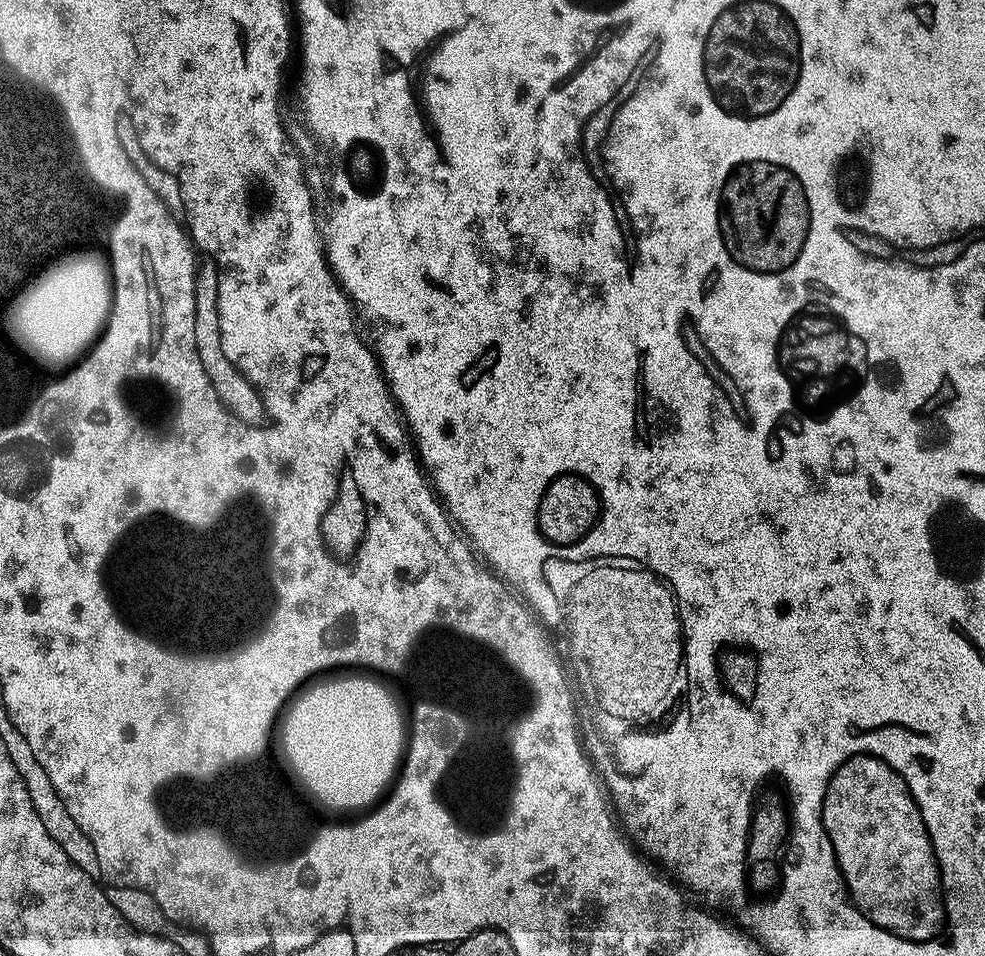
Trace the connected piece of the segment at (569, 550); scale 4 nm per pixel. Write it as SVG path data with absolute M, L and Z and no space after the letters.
M566 470L550 476L538 489L540 501L537 501L534 507L534 520L538 520L540 540L552 546L552 553L574 554L581 545L590 545L590 534L594 534L594 527L601 522L602 493L599 485L590 482L585 471Z

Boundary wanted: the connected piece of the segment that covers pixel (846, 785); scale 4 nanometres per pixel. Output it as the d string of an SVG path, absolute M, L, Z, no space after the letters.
M852 760L832 780L824 816L828 816L828 832L832 832L836 852L840 852L839 875L856 888L860 908L876 924L884 924L884 928L892 928L900 936L916 936L920 940L920 936L936 932L940 904L936 904L934 852L928 852L920 816L916 816L904 784L876 760Z

